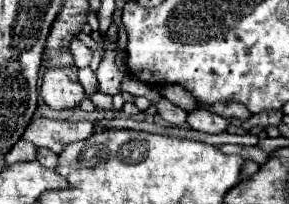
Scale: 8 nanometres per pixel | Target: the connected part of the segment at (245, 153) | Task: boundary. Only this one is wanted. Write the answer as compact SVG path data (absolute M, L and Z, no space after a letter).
M221 145L219 151L223 151L225 155L227 155L227 153L237 153L237 155L241 155L243 159L251 159L251 161L255 161L255 163L259 163L259 165L261 165L263 159L269 157L269 155L267 155L265 151L261 151L259 147L245 147L245 145Z

